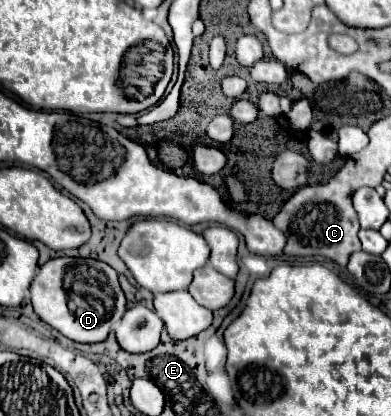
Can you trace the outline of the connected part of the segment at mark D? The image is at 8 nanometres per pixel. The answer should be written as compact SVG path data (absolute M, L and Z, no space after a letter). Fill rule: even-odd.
M54 258L36 274L32 286L32 306L40 320L74 342L102 342L126 310L124 292L118 286L118 274L96 260Z

